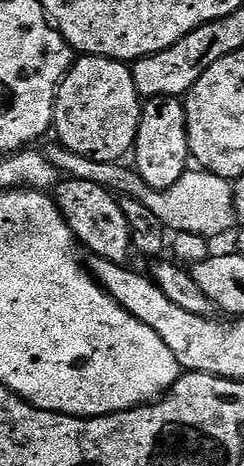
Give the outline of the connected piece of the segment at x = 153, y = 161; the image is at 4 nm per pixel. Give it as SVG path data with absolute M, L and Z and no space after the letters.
M153 97L142 102L133 150L133 168L149 189L168 189L188 172L192 160L187 134L187 107L178 97Z

